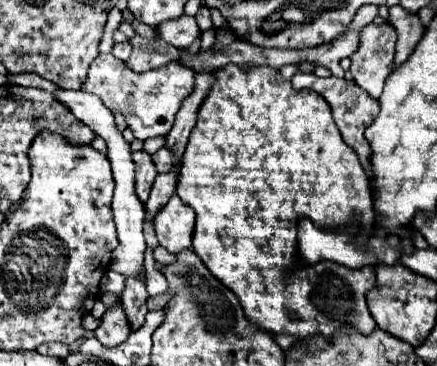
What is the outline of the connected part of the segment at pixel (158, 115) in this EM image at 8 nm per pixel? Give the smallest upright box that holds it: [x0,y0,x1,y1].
[82,54,194,142]

